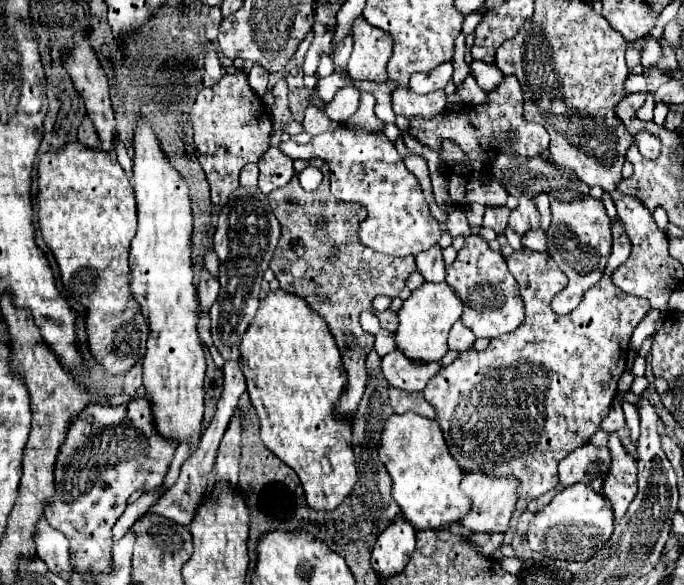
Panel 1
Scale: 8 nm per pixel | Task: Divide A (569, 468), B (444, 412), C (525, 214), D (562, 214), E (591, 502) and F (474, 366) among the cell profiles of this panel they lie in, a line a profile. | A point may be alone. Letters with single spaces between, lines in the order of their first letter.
A
B F
C
D
E

